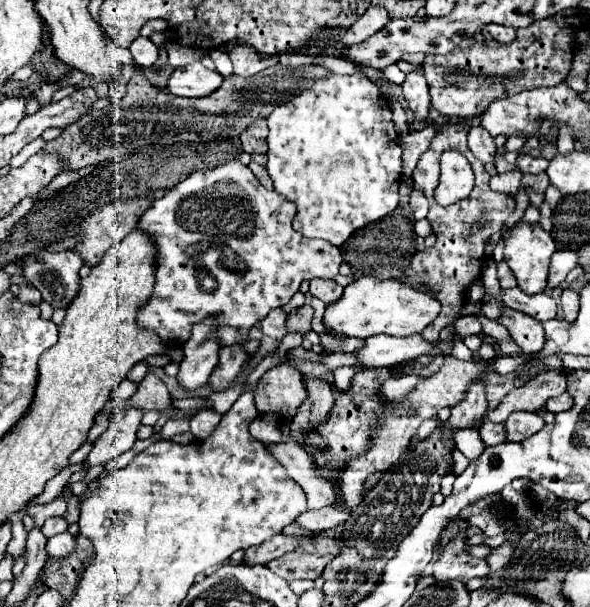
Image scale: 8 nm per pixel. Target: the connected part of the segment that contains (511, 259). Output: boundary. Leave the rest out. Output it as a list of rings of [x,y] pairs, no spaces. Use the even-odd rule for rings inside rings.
[[[521,218],[511,230],[509,234],[503,238],[505,242],[505,262],[509,264],[509,268],[513,270],[519,288],[525,290],[527,294],[537,294],[537,292],[545,292],[547,288],[547,272],[549,272],[549,260],[553,256],[553,252],[557,250],[553,238],[549,232],[545,232],[541,228],[539,222],[529,224],[525,222],[525,218]]]

